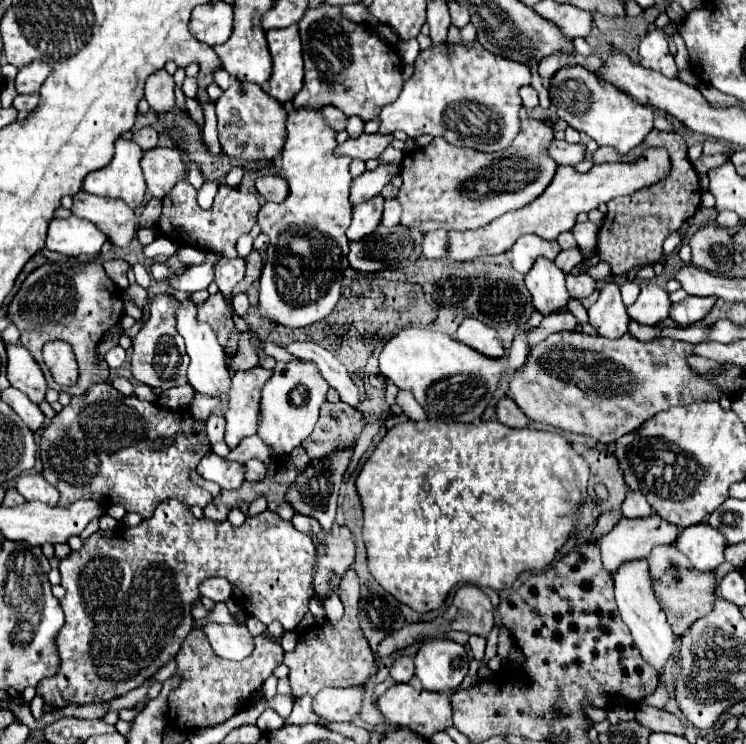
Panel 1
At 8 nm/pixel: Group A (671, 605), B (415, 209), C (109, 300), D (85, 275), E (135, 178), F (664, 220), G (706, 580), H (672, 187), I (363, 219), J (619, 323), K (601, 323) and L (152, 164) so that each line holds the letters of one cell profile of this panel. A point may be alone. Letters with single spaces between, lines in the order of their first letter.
A G
B
C D
E
F H
I
J K
L

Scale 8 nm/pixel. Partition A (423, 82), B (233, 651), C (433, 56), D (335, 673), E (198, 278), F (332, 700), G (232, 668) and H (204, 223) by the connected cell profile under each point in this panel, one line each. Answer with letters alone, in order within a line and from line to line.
A C
B
D
E
F
G
H

